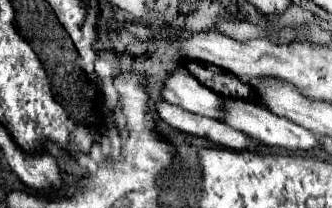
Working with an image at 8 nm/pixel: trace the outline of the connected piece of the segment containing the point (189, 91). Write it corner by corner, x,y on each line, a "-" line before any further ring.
184,67
176,69
176,73
172,73
166,79
162,95
164,95
164,99
168,103
178,105
178,107
182,107
182,109
186,109
190,113
202,115
202,117
222,121
224,115
226,115
222,95
212,91
210,87
202,85

